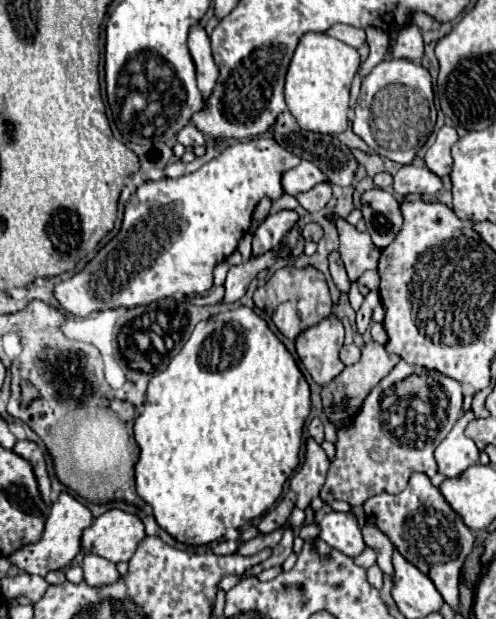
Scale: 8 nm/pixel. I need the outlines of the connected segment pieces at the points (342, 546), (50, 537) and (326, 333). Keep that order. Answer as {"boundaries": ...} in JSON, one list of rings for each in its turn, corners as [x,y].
{"boundaries":[[[[332,510],[322,518],[318,526],[320,526],[320,538],[328,546],[340,550],[346,556],[356,558],[366,548],[360,528],[358,528],[358,520],[352,512],[334,512]]],[[[62,492],[60,500],[56,504],[52,504],[52,510],[46,520],[46,528],[44,528],[40,542],[22,546],[18,552],[10,554],[8,558],[14,566],[18,566],[20,570],[24,570],[28,574],[46,576],[52,570],[62,570],[62,568],[70,566],[74,556],[80,552],[80,536],[90,524],[92,524],[90,510],[84,504],[80,504],[74,496],[70,496],[68,492]]],[[[334,314],[298,334],[296,352],[316,384],[324,386],[344,370],[338,358],[342,342],[344,326]]]]}

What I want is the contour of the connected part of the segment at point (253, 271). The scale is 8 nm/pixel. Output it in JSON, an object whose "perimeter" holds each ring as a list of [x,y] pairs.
{"perimeter":[[[280,244],[278,248],[272,248],[270,252],[262,254],[262,256],[252,256],[248,262],[240,264],[240,266],[230,266],[228,276],[226,276],[226,296],[222,302],[236,302],[244,296],[248,284],[252,278],[256,278],[256,274],[264,268],[274,266],[274,262],[280,258],[280,250],[284,248],[284,244]]]}

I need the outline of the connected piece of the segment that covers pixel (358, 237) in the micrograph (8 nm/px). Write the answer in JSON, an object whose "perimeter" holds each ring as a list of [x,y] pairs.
{"perimeter":[[[340,220],[336,222],[340,228],[340,258],[344,262],[348,280],[354,284],[358,282],[358,276],[362,276],[366,270],[374,270],[378,266],[380,250],[374,248],[374,242],[370,240],[368,232],[358,232],[348,222]]]}

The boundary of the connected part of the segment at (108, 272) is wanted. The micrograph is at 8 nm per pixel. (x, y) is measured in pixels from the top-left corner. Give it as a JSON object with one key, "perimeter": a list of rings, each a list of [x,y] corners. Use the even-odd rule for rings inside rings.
{"perimeter":[[[252,138],[244,142],[234,142],[232,146],[224,148],[220,156],[206,162],[192,174],[144,182],[142,186],[138,186],[136,194],[128,200],[124,208],[124,222],[118,236],[114,236],[96,254],[96,258],[86,264],[80,274],[60,282],[54,288],[54,296],[70,314],[82,318],[94,310],[106,310],[116,306],[134,308],[150,304],[176,292],[204,294],[214,284],[214,266],[224,262],[236,250],[242,236],[248,232],[256,204],[262,198],[270,198],[272,202],[282,198],[282,172],[288,172],[298,164],[300,158],[278,146],[272,138]]]}

